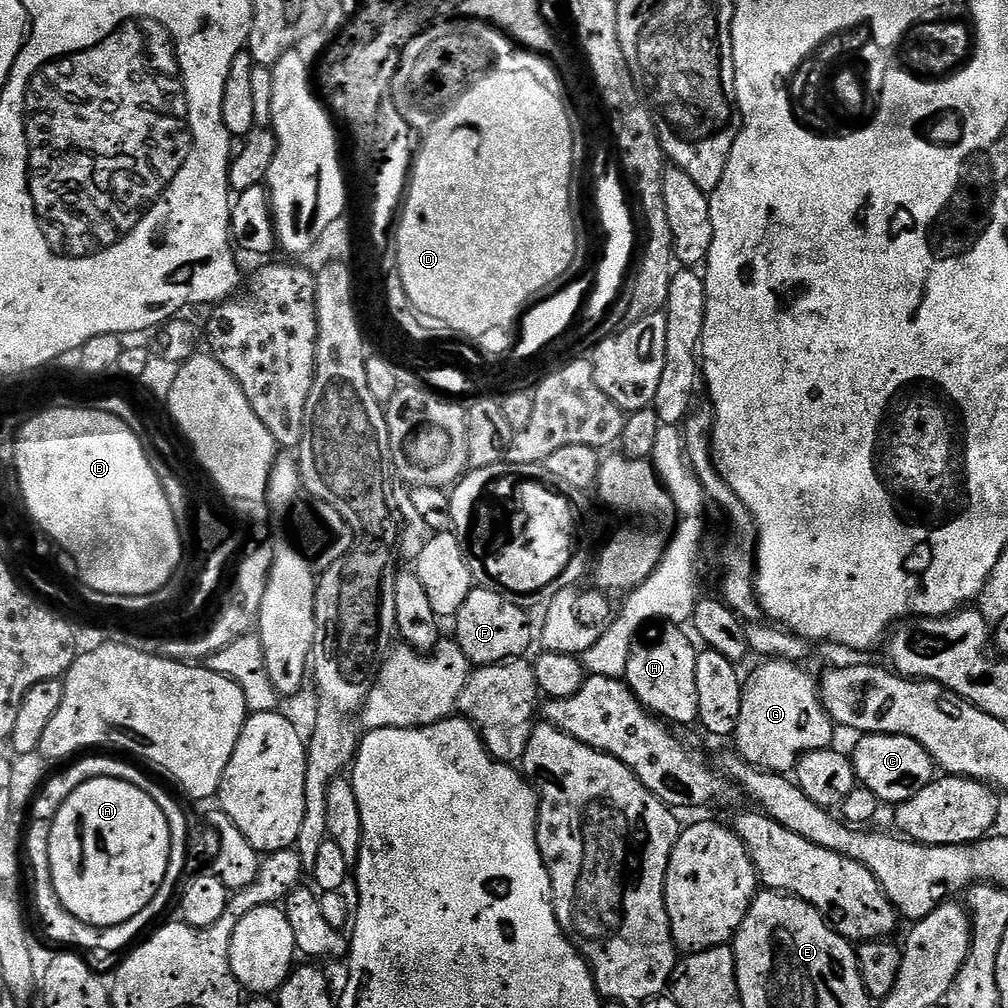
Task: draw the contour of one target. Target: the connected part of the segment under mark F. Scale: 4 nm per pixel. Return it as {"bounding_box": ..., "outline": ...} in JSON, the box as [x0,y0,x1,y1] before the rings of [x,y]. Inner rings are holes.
{"bounding_box":[454,586,534,665],"outline":[[[476,586],[456,611],[454,639],[473,665],[503,664],[523,657],[524,651],[534,644],[534,630],[532,634],[528,616],[529,613],[516,605],[513,599],[503,597],[494,590]]]}

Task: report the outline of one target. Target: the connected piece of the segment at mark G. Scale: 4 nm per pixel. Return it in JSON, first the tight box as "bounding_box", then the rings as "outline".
{"bounding_box":[734,659,834,774],"outline":[[[765,659],[742,680],[742,710],[734,733],[735,751],[765,772],[788,774],[801,756],[833,747],[834,721],[820,701],[817,677],[799,663]]]}

